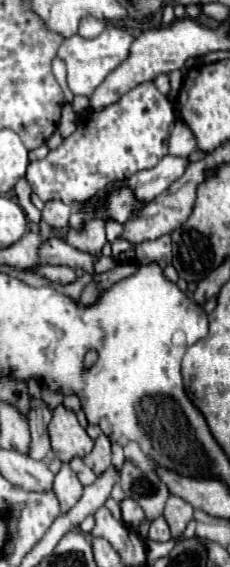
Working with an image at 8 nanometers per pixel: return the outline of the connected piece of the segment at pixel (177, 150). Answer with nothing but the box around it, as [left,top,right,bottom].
[168,118,196,158]

